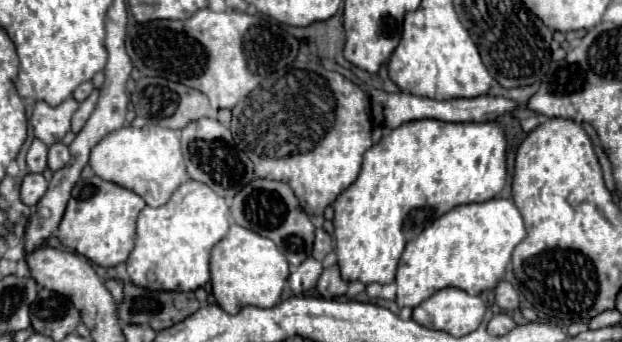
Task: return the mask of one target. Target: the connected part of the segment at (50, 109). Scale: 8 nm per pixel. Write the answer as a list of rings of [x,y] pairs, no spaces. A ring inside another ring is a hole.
[[[68,98],[66,102],[58,106],[36,102],[32,118],[30,118],[34,136],[48,146],[52,146],[54,142],[62,142],[64,134],[70,130],[70,118],[76,108],[78,108],[78,102],[74,98]]]

